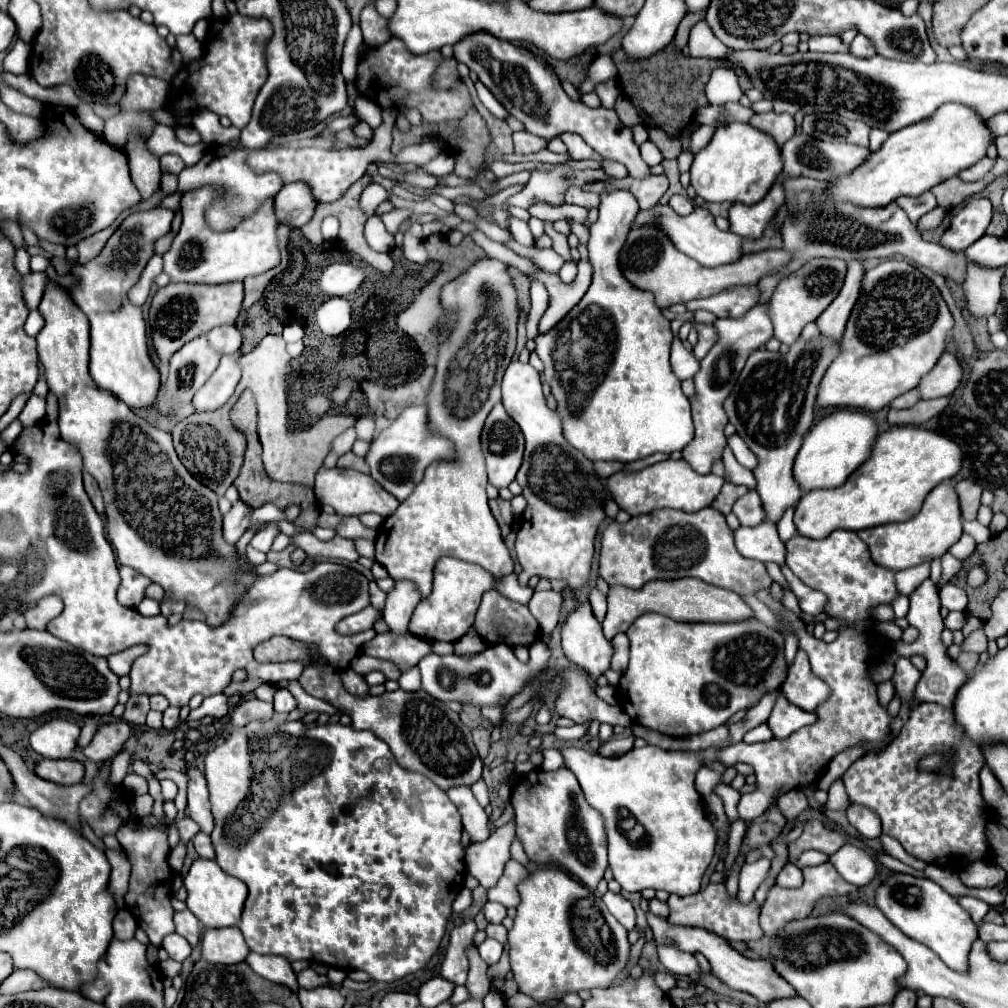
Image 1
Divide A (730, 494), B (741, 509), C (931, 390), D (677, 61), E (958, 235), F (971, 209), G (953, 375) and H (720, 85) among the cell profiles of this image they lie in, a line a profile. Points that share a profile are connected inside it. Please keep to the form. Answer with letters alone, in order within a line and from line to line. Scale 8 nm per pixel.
A
B
C G
D
E F
H

